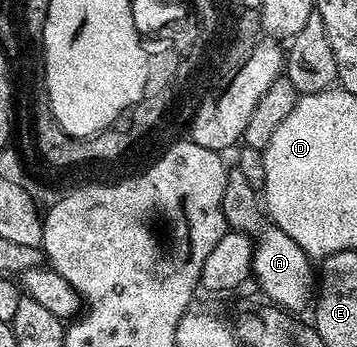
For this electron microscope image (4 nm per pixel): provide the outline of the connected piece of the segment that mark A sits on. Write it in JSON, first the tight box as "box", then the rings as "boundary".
{"box":[222,166,315,314],"boundary":[[[238,166],[228,169],[222,195],[222,213],[225,214],[228,227],[232,231],[246,232],[254,240],[252,275],[266,296],[272,299],[270,301],[293,314],[299,314],[306,305],[308,307],[315,294],[312,259],[289,234],[285,234],[277,225],[271,223],[259,205],[259,194],[252,190]]]}

